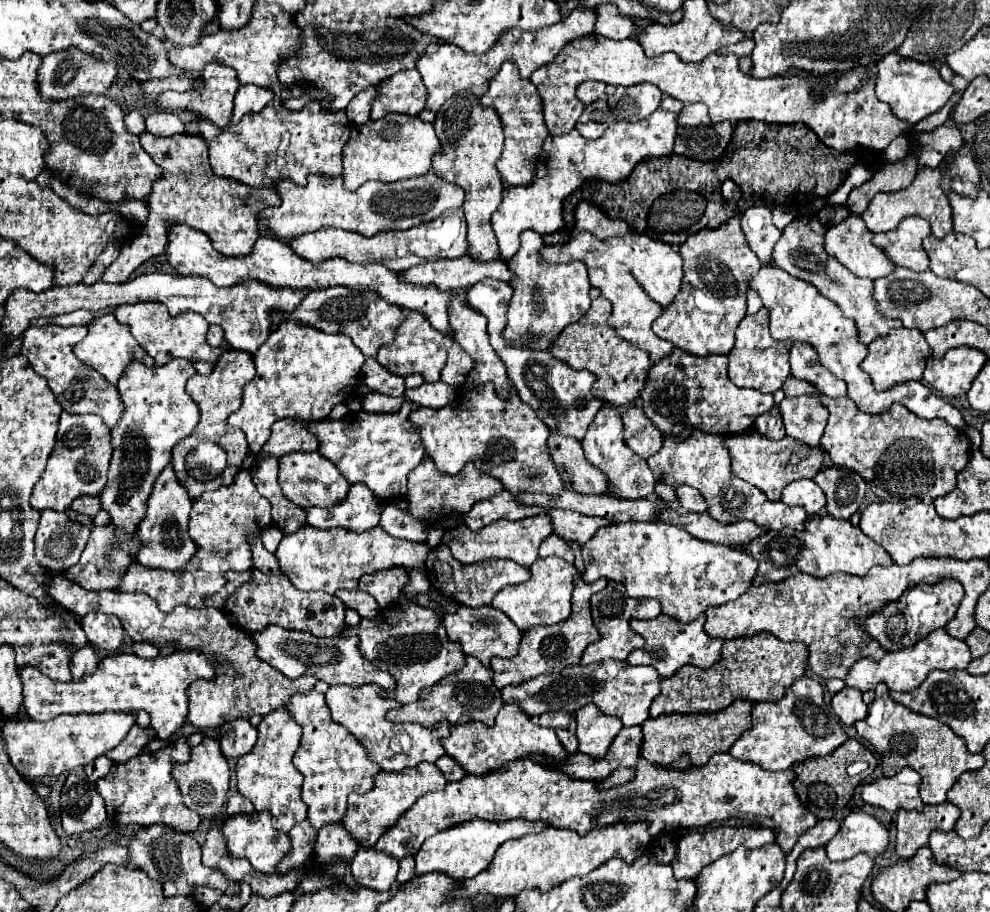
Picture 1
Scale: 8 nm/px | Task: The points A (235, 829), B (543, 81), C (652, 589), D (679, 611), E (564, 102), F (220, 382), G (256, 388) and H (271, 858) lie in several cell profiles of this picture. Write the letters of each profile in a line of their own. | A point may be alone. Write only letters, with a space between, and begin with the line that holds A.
A H
B E
C D
F
G

